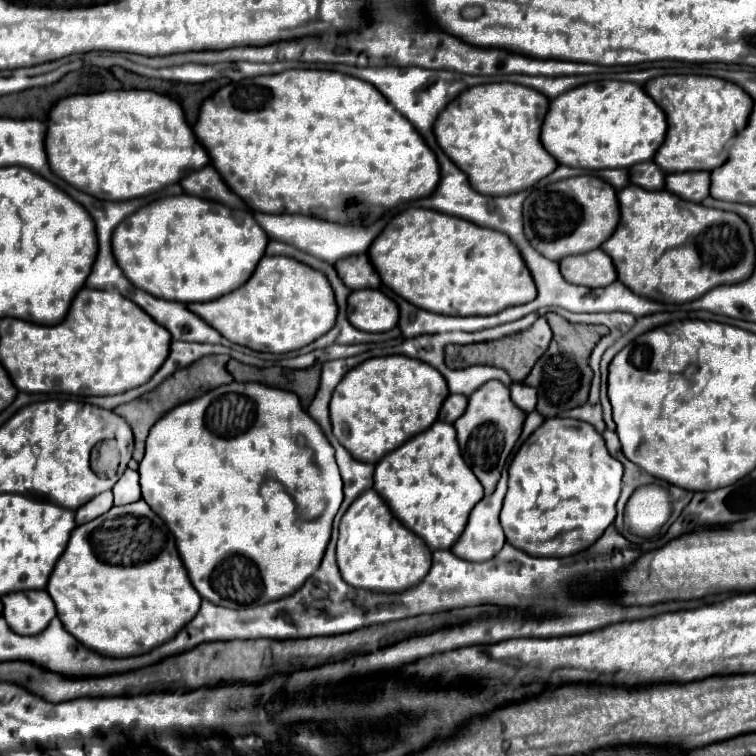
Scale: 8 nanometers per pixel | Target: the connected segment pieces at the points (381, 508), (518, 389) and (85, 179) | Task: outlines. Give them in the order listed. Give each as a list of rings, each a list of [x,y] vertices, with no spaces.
[[[374,490],[358,496],[342,516],[336,558],[344,582],[375,592],[404,592],[418,584],[432,566],[428,546],[392,516],[386,502]]]
[[[514,382],[510,386],[510,392],[512,392],[514,404],[518,404],[518,408],[522,408],[526,414],[536,408],[536,392],[534,392],[534,388],[530,388],[526,384],[520,384],[520,382]]]
[[[106,90],[60,100],[50,110],[46,154],[56,176],[100,200],[132,200],[148,196],[170,184],[178,184],[188,172],[210,164],[210,156],[186,122],[182,106],[152,90]]]

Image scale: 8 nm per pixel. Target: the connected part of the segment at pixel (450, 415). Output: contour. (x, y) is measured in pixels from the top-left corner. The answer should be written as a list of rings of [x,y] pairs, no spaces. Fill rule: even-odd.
[[[450,394],[446,398],[446,402],[442,404],[438,420],[452,424],[454,420],[458,420],[458,416],[462,416],[462,412],[466,410],[466,404],[468,404],[466,396],[462,396],[462,394]]]

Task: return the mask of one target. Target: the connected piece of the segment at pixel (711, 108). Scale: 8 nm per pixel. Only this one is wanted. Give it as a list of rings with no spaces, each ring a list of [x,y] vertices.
[[[694,74],[658,76],[644,84],[646,92],[664,110],[668,118],[666,140],[654,156],[654,162],[666,172],[690,172],[690,170],[714,170],[722,166],[736,136],[746,128],[754,100],[738,84]]]

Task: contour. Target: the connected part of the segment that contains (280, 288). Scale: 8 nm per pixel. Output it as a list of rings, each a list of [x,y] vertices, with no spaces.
[[[264,256],[242,288],[218,300],[190,304],[188,308],[230,342],[274,354],[300,350],[318,340],[334,328],[338,318],[338,304],[326,276],[288,256]]]

